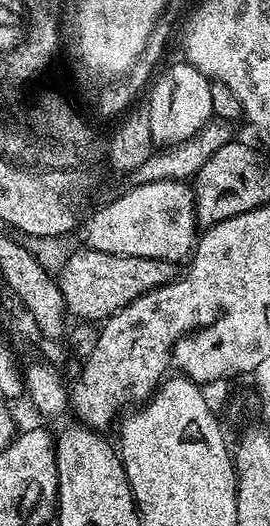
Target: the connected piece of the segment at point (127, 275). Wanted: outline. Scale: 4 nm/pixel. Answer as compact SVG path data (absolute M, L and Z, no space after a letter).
M88 248L80 249L70 253L68 262L57 275L68 315L76 314L79 320L106 320L121 308L125 308L125 304L137 300L137 296L164 286L177 276L177 266L173 262L141 256L111 255Z

